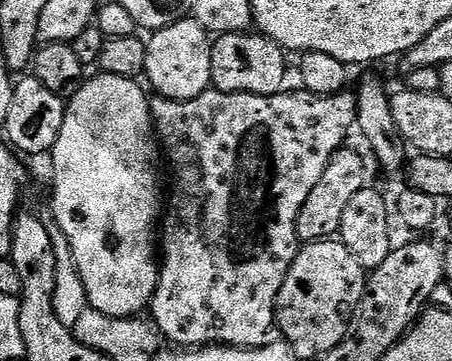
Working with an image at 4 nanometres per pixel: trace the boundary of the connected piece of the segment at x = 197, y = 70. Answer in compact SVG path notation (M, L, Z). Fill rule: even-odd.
M183 19L168 27L157 30L154 38L146 41L148 63L145 80L150 80L149 88L159 97L187 101L196 99L205 89L211 88L212 79L212 37L200 23L193 19Z

